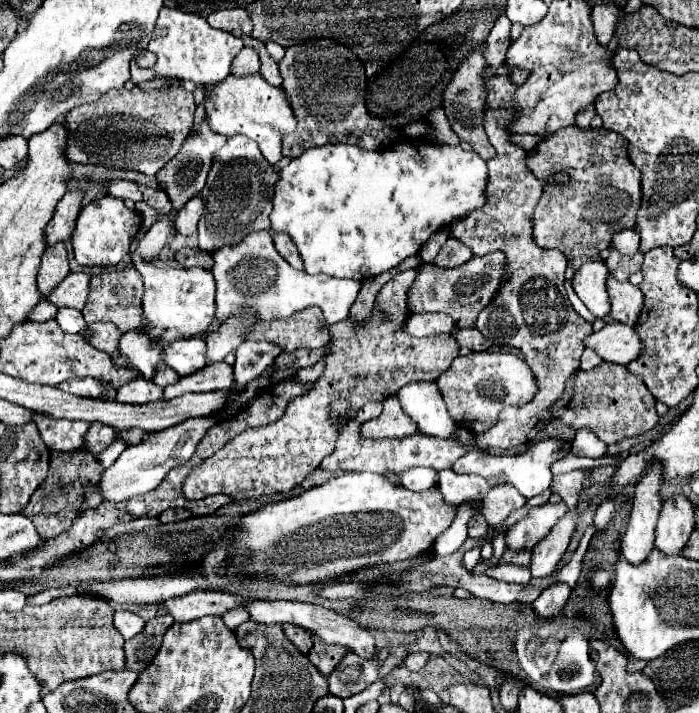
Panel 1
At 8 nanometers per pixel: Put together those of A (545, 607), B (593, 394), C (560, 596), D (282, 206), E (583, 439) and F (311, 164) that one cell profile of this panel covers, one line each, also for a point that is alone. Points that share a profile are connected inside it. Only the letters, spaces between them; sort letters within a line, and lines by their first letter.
A C
B
D F
E

